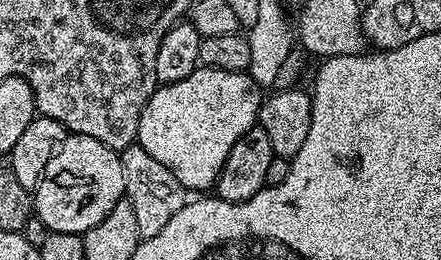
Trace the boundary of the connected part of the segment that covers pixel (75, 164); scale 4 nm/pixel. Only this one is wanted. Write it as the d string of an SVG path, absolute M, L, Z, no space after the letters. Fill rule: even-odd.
M70 133L64 144L56 151L56 155L52 155L52 163L44 167L44 175L32 193L32 209L49 227L51 233L68 231L84 234L92 227L96 227L96 223L100 223L100 219L104 219L104 215L108 215L108 211L112 211L112 207L116 207L116 203L123 200L125 195L124 167L119 150L100 143L100 139Z

